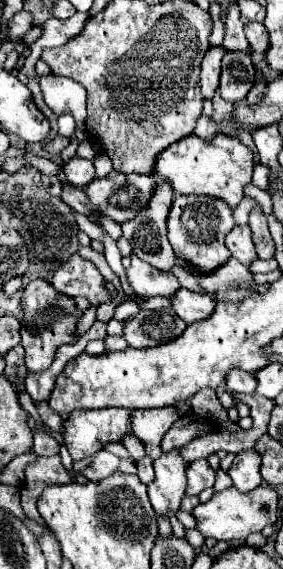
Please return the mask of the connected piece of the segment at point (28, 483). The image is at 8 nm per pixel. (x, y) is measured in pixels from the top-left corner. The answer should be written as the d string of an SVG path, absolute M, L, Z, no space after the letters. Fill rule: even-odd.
M39 456L35 462L29 462L25 466L25 482L21 486L21 506L25 514L37 522L41 522L41 516L37 512L37 496L41 496L43 488L49 484L71 484L73 476L67 474L67 470L61 464L59 456Z

